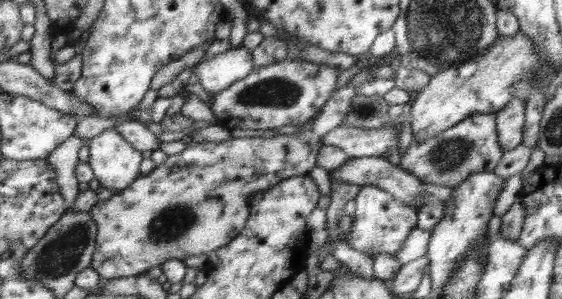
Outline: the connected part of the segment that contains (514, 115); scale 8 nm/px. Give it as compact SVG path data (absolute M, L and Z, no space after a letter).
M514 97L503 109L495 113L497 141L504 151L511 151L522 144L525 108L525 100Z

